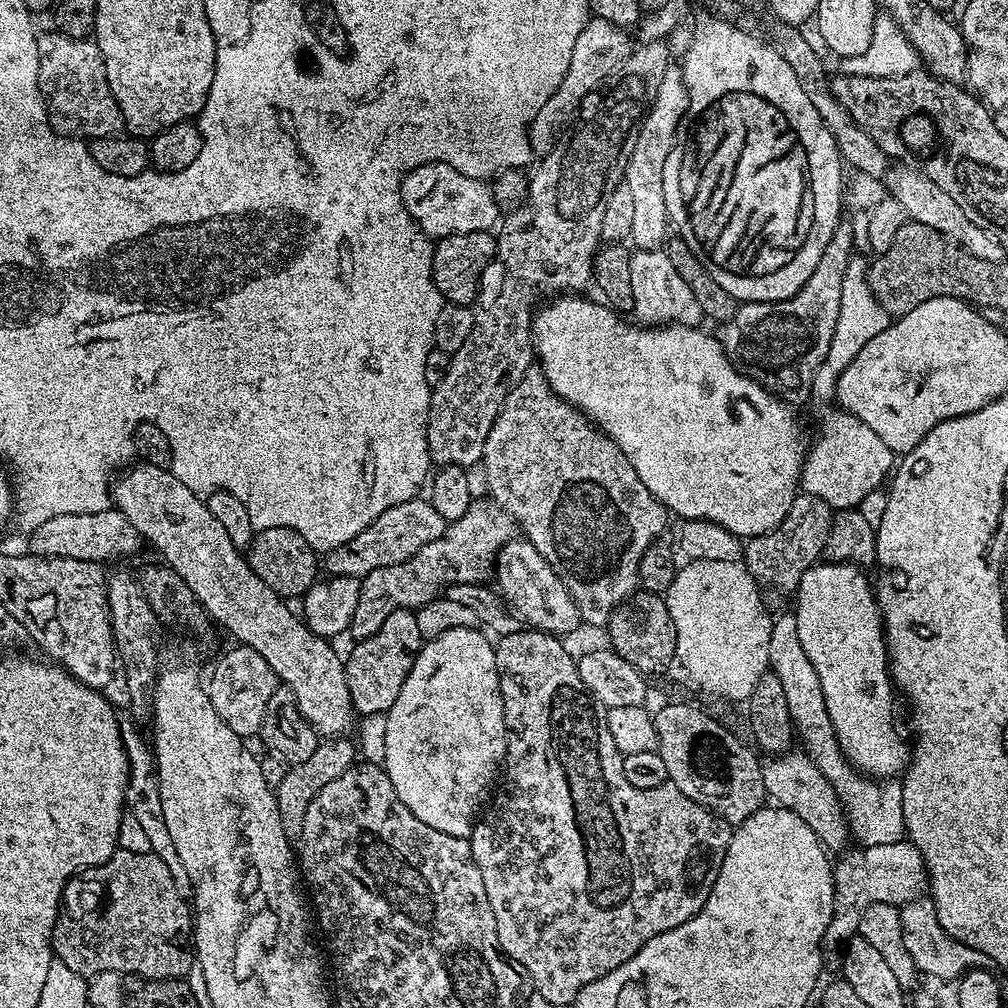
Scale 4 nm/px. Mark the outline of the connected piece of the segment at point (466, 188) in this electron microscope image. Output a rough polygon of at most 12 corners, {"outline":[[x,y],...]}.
{"outline":[[423,164],[400,201],[429,238],[487,232],[491,183]]}

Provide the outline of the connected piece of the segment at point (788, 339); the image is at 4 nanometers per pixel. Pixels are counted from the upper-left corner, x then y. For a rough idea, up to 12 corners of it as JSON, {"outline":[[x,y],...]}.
{"outline":[[852,228],[794,298],[723,321],[732,365],[787,404],[812,396],[838,324]]}

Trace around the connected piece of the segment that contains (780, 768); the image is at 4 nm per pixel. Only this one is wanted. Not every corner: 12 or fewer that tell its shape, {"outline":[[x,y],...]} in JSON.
{"outline":[[800,750],[762,764],[764,791],[825,849],[850,840],[844,806]]}

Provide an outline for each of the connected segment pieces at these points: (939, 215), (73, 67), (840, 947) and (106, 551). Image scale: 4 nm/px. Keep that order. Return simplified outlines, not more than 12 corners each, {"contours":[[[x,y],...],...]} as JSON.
{"contours":[[[896,166],[891,199],[974,258],[1005,263],[998,238],[923,172]],[[41,31],[38,82],[61,136],[124,128],[95,39]],[[905,838],[835,861],[822,951],[839,969],[875,904],[903,906],[929,887]],[[115,506],[31,532],[33,556],[97,562],[142,544]]]}

